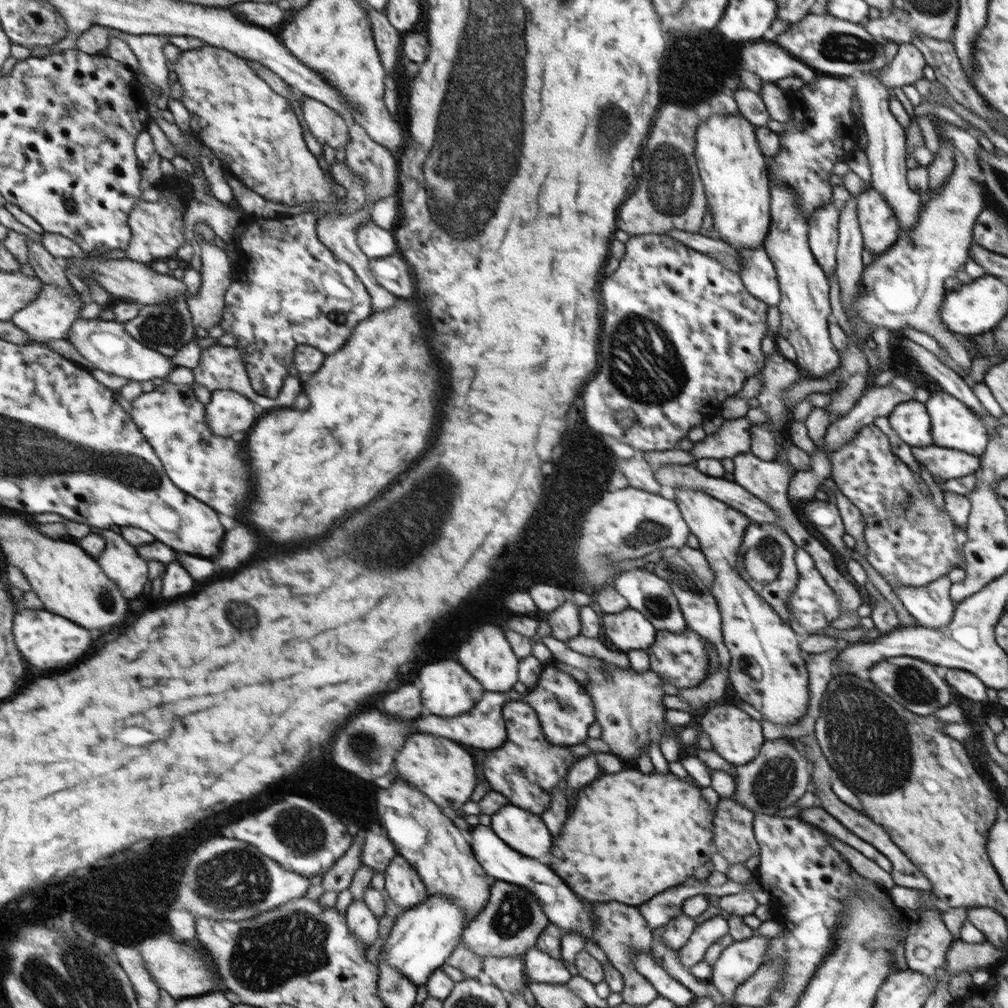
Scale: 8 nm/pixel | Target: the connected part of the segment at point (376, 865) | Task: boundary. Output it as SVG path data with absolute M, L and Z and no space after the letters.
M380 826L366 830L364 846L360 861L372 870L373 874L382 873L388 867L388 863L398 855L398 849L384 834Z

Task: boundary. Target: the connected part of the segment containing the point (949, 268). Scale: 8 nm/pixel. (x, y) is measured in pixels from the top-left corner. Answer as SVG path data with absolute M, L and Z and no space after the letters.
M934 119L937 130L944 137L950 139L954 145L955 169L950 175L949 182L940 185L936 193L930 193L930 199L924 204L924 210L920 211L920 221L912 229L900 230L899 238L888 250L874 255L872 263L863 267L862 281L860 281L860 291L857 295L856 314L862 318L864 324L868 324L868 334L876 328L886 328L890 332L900 332L904 328L912 328L918 332L926 332L936 339L936 342L946 348L951 359L954 359L960 367L971 372L972 360L968 356L968 351L962 344L962 335L950 331L946 323L942 321L940 308L944 303L944 278L954 277L961 267L969 261L970 245L974 242L974 226L978 222L979 215L982 214L986 206L986 184L983 180L983 172L977 160L977 151L981 148L976 136L968 131L949 123Z

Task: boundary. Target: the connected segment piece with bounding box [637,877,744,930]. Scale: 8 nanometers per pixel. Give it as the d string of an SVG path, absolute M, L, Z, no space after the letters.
M694 877L686 879L682 884L673 886L656 894L645 904L637 908L646 918L652 930L668 924L678 913L682 913L685 900L696 895L713 895L723 897L738 893L744 889L744 883L726 880L722 886L710 886L706 881L696 880Z

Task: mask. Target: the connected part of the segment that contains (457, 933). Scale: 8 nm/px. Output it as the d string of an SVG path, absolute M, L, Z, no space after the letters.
M428 894L424 902L403 910L394 922L394 926L382 946L382 953L390 967L404 974L417 987L426 985L437 969L451 958L452 950L462 938L462 930L466 926L466 917L462 907L452 903L446 895Z

